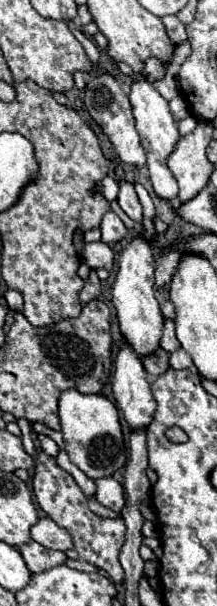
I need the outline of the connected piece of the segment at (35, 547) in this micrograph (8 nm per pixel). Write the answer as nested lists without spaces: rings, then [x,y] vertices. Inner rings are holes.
[[[27,541],[25,545],[21,545],[19,553],[23,555],[23,559],[25,559],[31,573],[43,573],[51,567],[57,567],[57,565],[65,563],[65,559],[67,559],[63,551],[45,549],[43,545],[39,545],[35,541]]]

